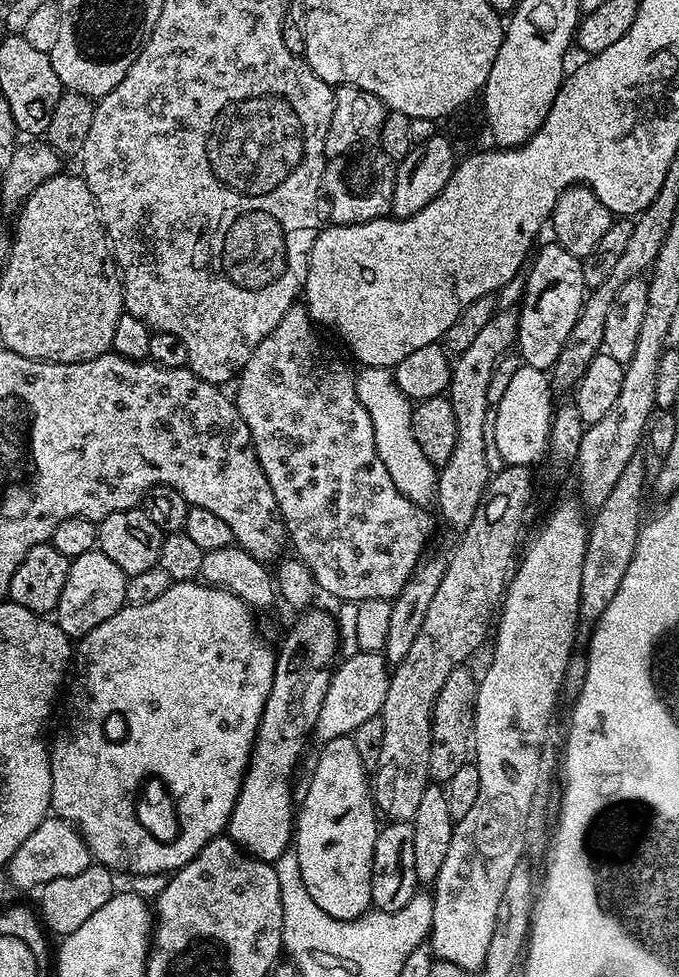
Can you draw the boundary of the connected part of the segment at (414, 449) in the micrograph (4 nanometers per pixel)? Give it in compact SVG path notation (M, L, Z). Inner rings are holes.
M361 367L356 372L356 393L358 402L366 406L366 414L370 414L370 422L374 422L374 442L378 446L378 458L390 470L390 479L394 486L410 502L421 506L428 506L436 499L437 465L431 464L422 454L418 442L414 442L412 433L413 401L402 394L402 390L396 388L392 381L391 368L365 368Z

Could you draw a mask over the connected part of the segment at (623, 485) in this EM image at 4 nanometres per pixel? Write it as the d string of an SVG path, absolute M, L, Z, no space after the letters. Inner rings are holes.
M637 454L630 458L630 462L626 462L626 468L619 475L614 490L610 490L610 494L602 502L602 506L595 509L593 516L596 517L593 520L591 517L590 523L588 524L586 558L582 558L582 590L580 591L581 621L587 622L589 620L589 622L595 622L599 620L600 615L606 610L606 606L610 606L610 598L614 598L614 594L618 590L618 586L630 566L630 558L636 549L636 539L642 527L642 519L640 520L640 498L644 494L644 479L647 476L649 479L650 476L650 468L648 472L642 456Z

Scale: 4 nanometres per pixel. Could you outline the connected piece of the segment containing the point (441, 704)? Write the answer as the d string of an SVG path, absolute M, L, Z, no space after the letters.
M461 666L453 670L450 678L446 678L446 682L442 682L442 690L438 690L436 701L434 702L434 710L432 711L432 737L430 738L430 770L429 777L436 782L445 782L444 780L452 780L464 768L464 763L469 763L470 753L474 748L474 737L472 735L472 727L474 726L474 718L476 717L476 685L477 677L472 677L472 672L468 666Z

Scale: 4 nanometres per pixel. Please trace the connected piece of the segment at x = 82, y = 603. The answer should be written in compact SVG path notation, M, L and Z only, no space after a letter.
M93 550L71 560L66 574L66 586L62 586L62 598L54 613L56 625L70 638L90 634L94 626L102 626L106 618L114 618L126 603L128 577L106 554Z

